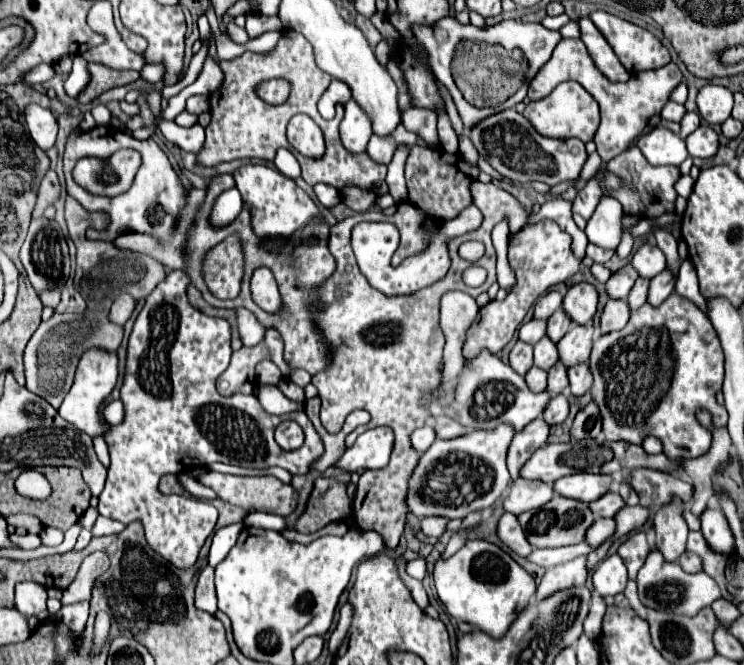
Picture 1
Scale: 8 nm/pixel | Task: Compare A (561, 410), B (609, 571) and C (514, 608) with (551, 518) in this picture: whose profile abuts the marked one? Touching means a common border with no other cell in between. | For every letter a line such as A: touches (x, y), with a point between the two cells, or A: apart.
A: apart
B: apart
C: apart

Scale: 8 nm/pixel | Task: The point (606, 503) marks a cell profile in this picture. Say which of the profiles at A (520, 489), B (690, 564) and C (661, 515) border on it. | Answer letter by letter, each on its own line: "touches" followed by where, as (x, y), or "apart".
A: apart
B: apart
C: apart

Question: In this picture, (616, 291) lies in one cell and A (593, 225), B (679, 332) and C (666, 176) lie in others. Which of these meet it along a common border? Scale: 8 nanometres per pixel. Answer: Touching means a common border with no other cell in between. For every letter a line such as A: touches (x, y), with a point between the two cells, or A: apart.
A: apart
B: apart
C: apart

